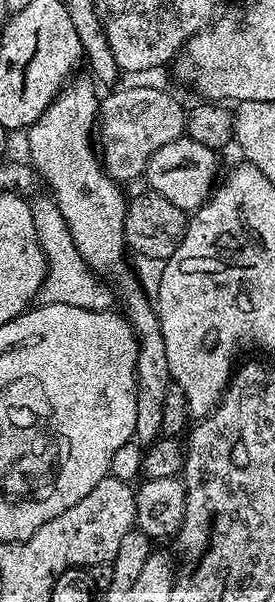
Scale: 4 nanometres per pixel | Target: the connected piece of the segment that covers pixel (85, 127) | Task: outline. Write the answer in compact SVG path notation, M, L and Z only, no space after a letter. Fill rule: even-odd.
M75 77L64 86L59 92L57 98L51 102L49 109L41 113L41 117L33 126L26 128L27 151L31 154L29 158L30 166L33 168L36 176L40 180L47 182L50 194L55 200L57 209L67 226L67 232L71 235L73 245L77 249L80 257L87 262L87 266L95 272L96 276L103 281L112 281L116 279L119 282L119 297L117 299L123 302L121 308L128 325L133 329L135 339L139 343L139 352L137 353L137 365L135 366L135 396L137 397L137 425L135 426L134 442L140 445L150 445L160 438L163 426L161 417L165 409L167 392L172 386L171 370L169 369L169 359L165 357L165 337L161 333L159 316L156 308L147 300L145 292L139 288L139 283L133 276L127 272L127 255L129 248L127 238L125 237L125 213L127 212L128 196L123 196L123 191L118 182L112 179L106 171L103 170L103 164L96 148L93 146L93 132L97 127L99 117L100 96L95 96L97 87L90 78L79 79Z

